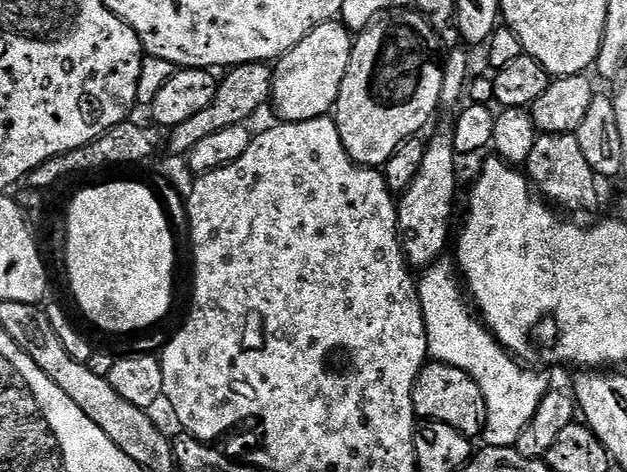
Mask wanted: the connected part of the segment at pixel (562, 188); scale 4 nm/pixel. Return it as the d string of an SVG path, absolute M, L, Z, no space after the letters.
M573 133L539 135L532 155L528 155L524 172L531 186L559 210L594 209L598 205L599 178L595 177L592 167L588 167L588 159L584 159L584 151L580 151L580 143Z

